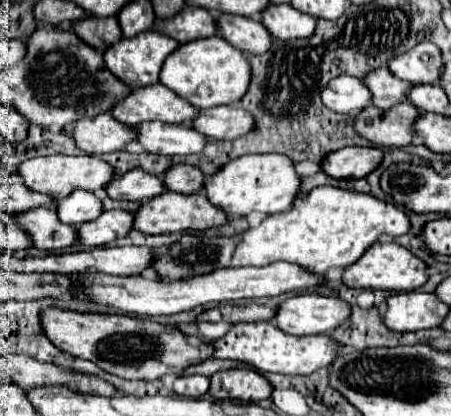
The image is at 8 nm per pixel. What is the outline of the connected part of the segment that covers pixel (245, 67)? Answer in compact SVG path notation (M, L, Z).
M218 35L184 43L180 49L176 49L176 53L168 55L168 61L164 61L164 69L160 71L160 81L198 109L238 103L240 97L244 97L244 93L248 91L250 79L252 65L246 55L234 45L228 45L228 41Z

